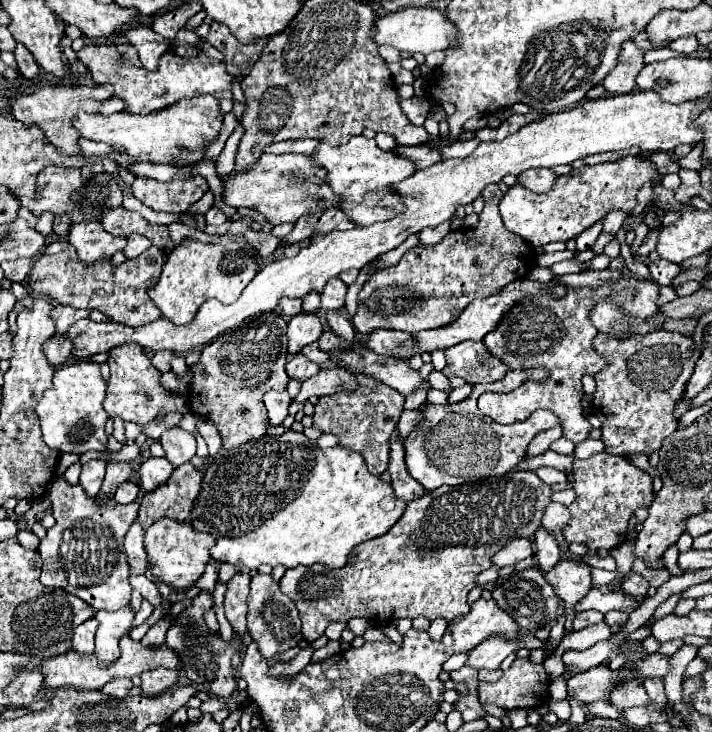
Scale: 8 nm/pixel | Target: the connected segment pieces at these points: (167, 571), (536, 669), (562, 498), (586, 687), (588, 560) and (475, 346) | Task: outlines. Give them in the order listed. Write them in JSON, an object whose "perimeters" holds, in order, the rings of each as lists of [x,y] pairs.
{"perimeters":[[[[158,519],[144,535],[144,547],[148,553],[148,561],[152,565],[152,575],[166,583],[174,593],[188,591],[196,585],[200,575],[204,573],[206,563],[210,561],[212,535],[204,535],[192,531],[190,523],[174,523],[172,519]]],[[[516,659],[508,671],[502,673],[498,683],[480,683],[480,703],[494,703],[504,711],[526,707],[534,709],[548,697],[548,675],[542,665],[534,665],[528,659]]],[[[568,487],[568,489],[564,489],[564,491],[556,491],[556,493],[552,495],[552,501],[554,501],[554,503],[560,503],[560,505],[564,505],[564,507],[568,507],[575,498],[576,494],[572,487]]],[[[598,665],[568,679],[566,687],[568,695],[572,695],[576,701],[592,703],[596,699],[608,699],[612,683],[616,683],[616,673],[606,665]]],[[[585,555],[585,557],[581,558],[584,563],[590,565],[591,567],[604,569],[607,571],[614,571],[616,569],[615,559],[611,555],[608,555],[605,558],[600,558],[597,555],[593,557]]],[[[464,341],[444,351],[446,367],[442,373],[446,377],[462,377],[470,385],[494,383],[504,379],[508,367],[488,353],[482,341]]]]}

